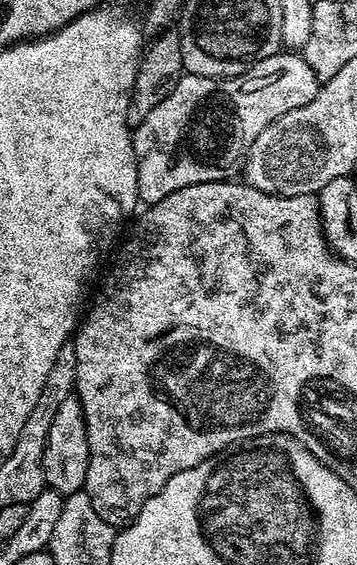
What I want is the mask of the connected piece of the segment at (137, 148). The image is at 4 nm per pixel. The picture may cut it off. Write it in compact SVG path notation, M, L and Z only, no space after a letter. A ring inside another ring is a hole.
M278 52L264 58L262 62L256 62L254 66L241 75L240 78L204 78L203 76L195 76L194 74L185 74L179 80L179 84L175 84L175 92L171 92L171 96L167 96L167 100L163 100L163 104L158 104L155 108L151 108L151 112L147 112L147 120L143 120L133 130L133 151L137 157L137 197L142 203L152 204L163 200L163 196L167 196L171 192L175 192L179 188L187 188L187 184L203 184L204 182L224 182L234 177L233 169L240 167L245 161L245 155L249 153L249 145L253 143L255 138L259 136L259 132L263 132L263 128L267 128L267 124L271 124L275 120L279 120L279 116L283 116L287 112L291 112L291 108L303 108L303 104L311 104L311 100L315 100L319 89L319 80L315 76L315 72L307 64L307 60L297 52Z

